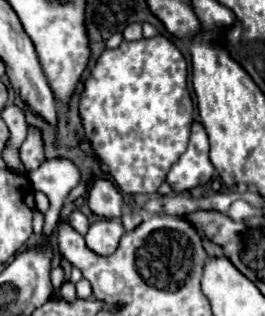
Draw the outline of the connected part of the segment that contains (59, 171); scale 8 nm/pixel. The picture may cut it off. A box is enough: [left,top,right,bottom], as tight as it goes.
[28,159,80,235]

